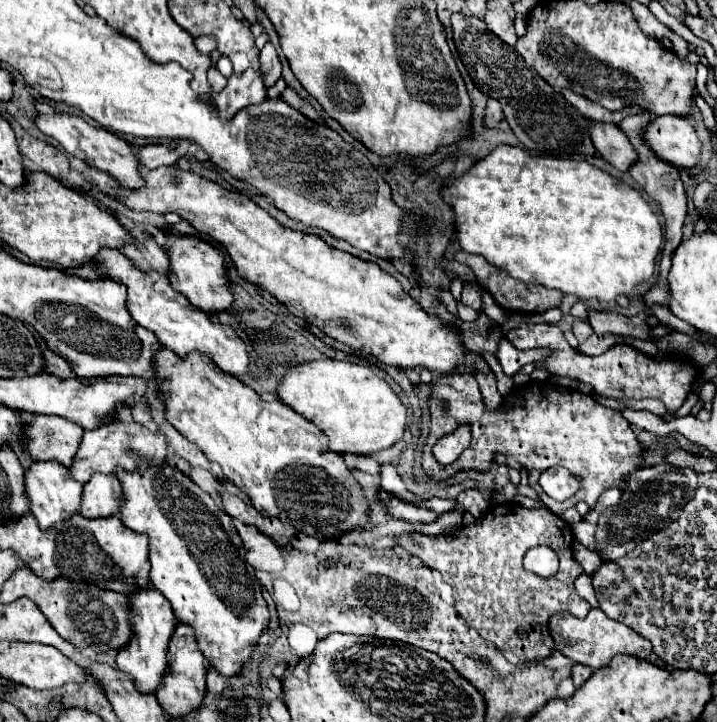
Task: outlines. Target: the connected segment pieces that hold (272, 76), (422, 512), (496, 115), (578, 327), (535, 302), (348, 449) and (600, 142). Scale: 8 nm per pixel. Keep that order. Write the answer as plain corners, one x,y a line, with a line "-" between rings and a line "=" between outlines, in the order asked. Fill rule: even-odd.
267,43
263,49
261,49
261,69
265,71
263,77
265,77
265,87
273,87
277,83
277,79
281,77
281,61
275,53
275,47
271,43
=
389,495
389,503
385,505
385,511
393,519
403,519
409,523
431,523
437,519
435,511
421,507
421,505
415,505
411,501
403,501
395,495
=
489,101
485,107
485,117
483,117
485,127
495,127
501,119
503,119
503,113
501,113
499,101
=
575,321
573,333
575,333
575,337
579,339
579,343
583,343
583,341
593,333
593,329
591,329
591,325
589,325
587,321
=
457,251
455,253
455,261
459,263
465,263
473,269
479,285
489,291
493,295
493,299
497,301
499,307
507,309
507,311
525,311
525,313
543,313
551,307
561,307
561,301
563,301
563,293
561,291
555,291
555,289
547,289
547,287
541,287
541,285
533,285
533,283
521,283
513,277
509,277
503,269
497,269
493,265
489,265
483,257
477,257
477,255
471,255
471,253
465,253
465,251
=
333,359
305,361
285,373
279,381
277,397
301,417
313,421
327,437
327,449
341,455
367,455
387,449
405,433
407,407
371,367
=
593,123
591,137
605,161
609,161
619,171
629,171
637,161
637,151
633,149
629,137
613,123

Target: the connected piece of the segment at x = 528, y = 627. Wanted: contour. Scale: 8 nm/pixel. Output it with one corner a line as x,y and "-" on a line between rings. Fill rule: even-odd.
517,503
491,507
481,523
457,529
453,535
427,537
405,533
395,539
395,545
443,575
443,581
453,589
455,609
469,627
477,629
477,633
499,651
513,655
519,661
539,661
549,657
553,651
547,629
551,615
571,613
585,617
591,609
573,587
573,581
583,569
571,553
571,543
573,537
569,535
569,525
561,517
545,507
525,509
-
537,545
547,545
559,555
559,571
553,577
535,577
523,569
527,549

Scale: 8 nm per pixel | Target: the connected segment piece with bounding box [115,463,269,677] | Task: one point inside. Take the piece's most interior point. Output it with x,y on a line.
197,561

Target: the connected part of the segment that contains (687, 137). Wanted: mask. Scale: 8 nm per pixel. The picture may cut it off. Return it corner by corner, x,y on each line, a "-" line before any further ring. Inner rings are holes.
661,115
647,123
641,133
643,143
675,167
695,167
701,157
701,141
695,129
679,115

